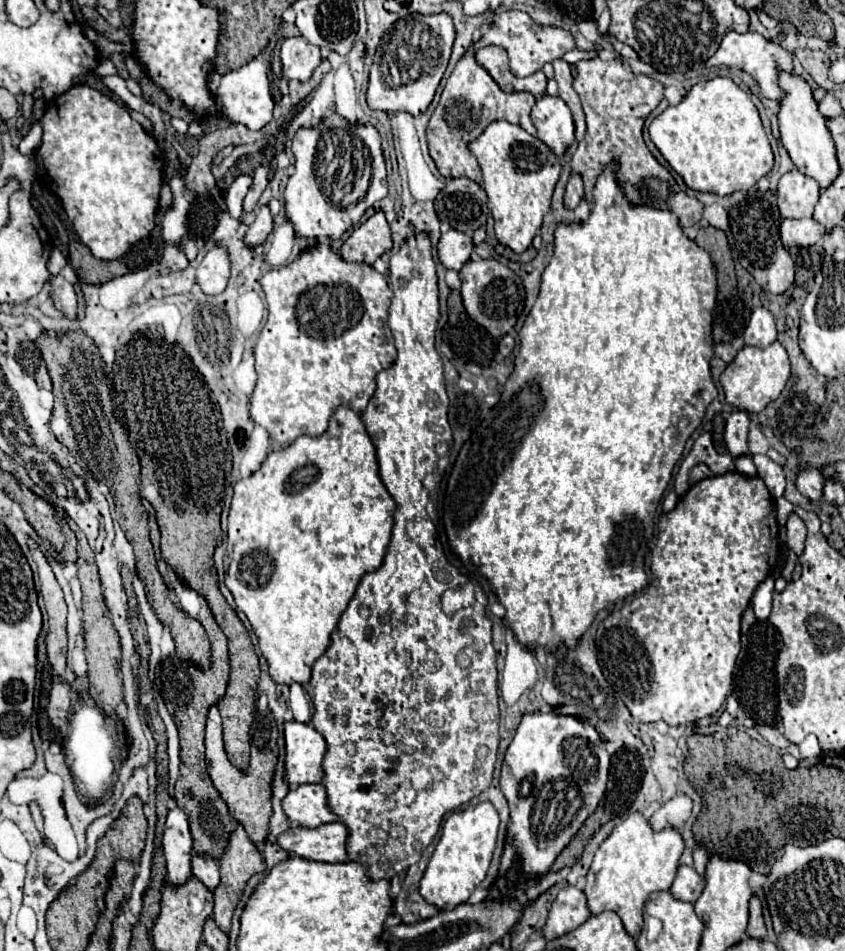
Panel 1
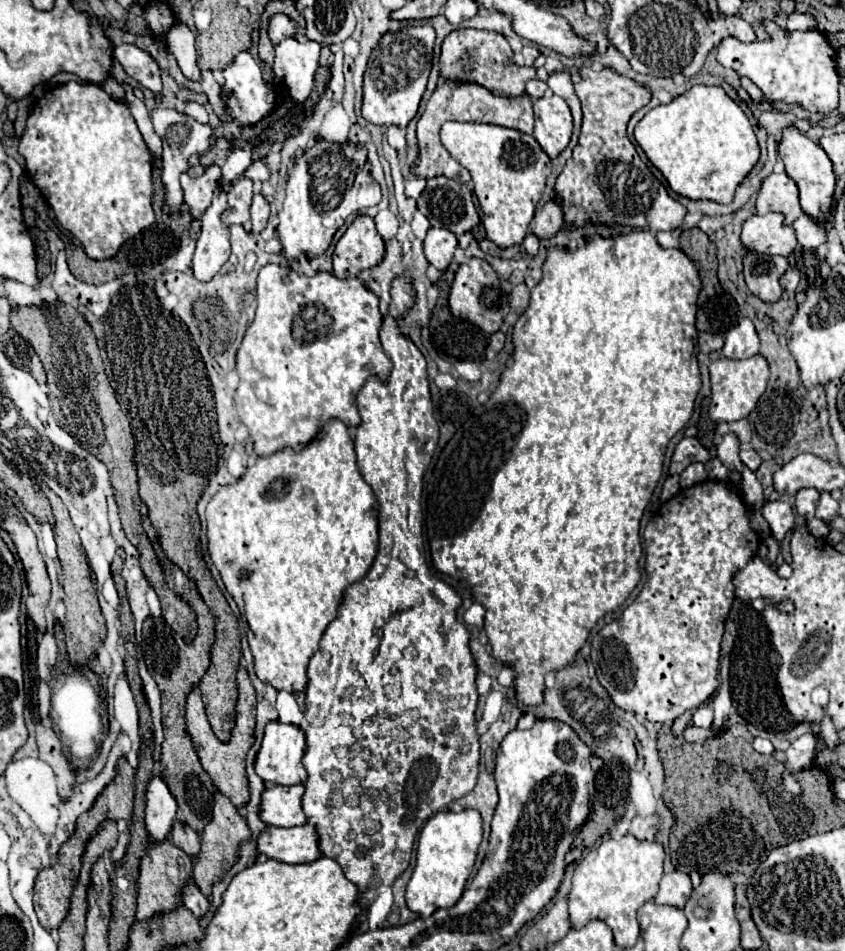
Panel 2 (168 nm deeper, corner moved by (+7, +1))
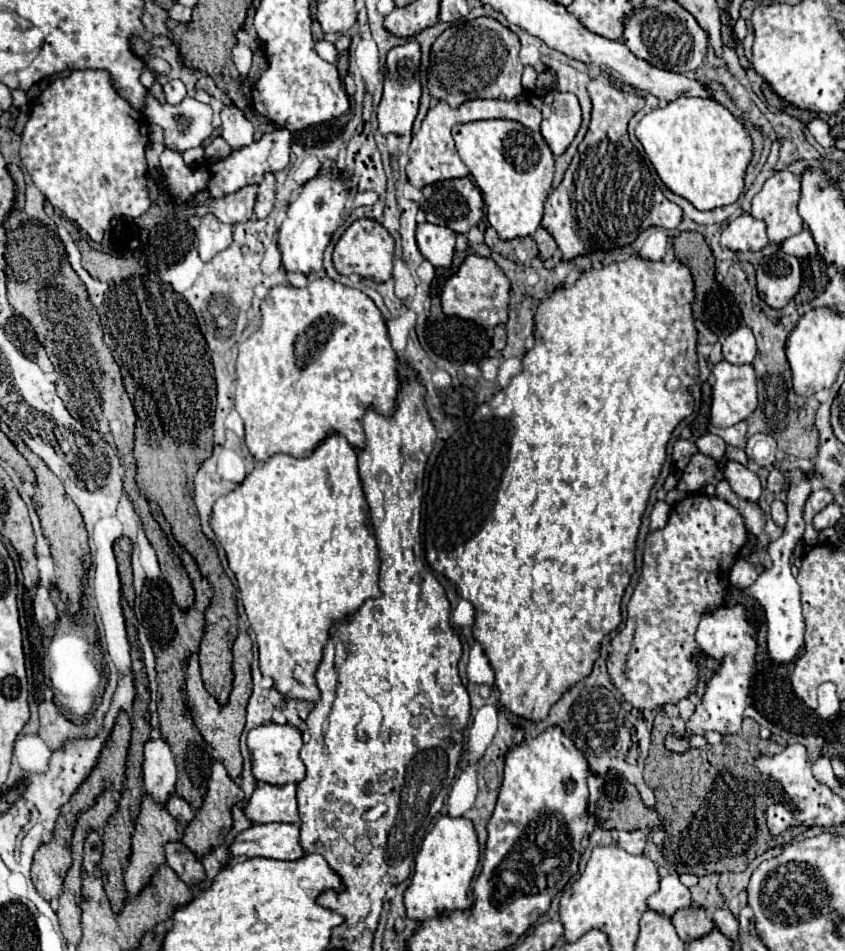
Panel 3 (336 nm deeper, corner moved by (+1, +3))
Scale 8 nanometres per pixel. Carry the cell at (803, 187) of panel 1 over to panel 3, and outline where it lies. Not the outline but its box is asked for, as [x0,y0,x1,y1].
[750,171,804,245]

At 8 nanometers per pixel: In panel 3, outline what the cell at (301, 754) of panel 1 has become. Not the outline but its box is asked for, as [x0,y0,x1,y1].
[248,723,306,785]

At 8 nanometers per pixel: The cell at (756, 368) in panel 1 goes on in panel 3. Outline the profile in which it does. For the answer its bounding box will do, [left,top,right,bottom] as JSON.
[710,361,758,427]

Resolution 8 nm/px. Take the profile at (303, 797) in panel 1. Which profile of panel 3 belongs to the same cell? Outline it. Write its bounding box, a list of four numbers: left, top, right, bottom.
[246,783,300,823]

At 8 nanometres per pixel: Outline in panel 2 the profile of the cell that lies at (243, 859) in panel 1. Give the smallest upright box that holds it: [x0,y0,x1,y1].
[192,791,250,899]

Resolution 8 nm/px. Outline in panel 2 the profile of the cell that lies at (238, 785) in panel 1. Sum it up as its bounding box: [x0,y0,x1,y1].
[186,667,256,807]

